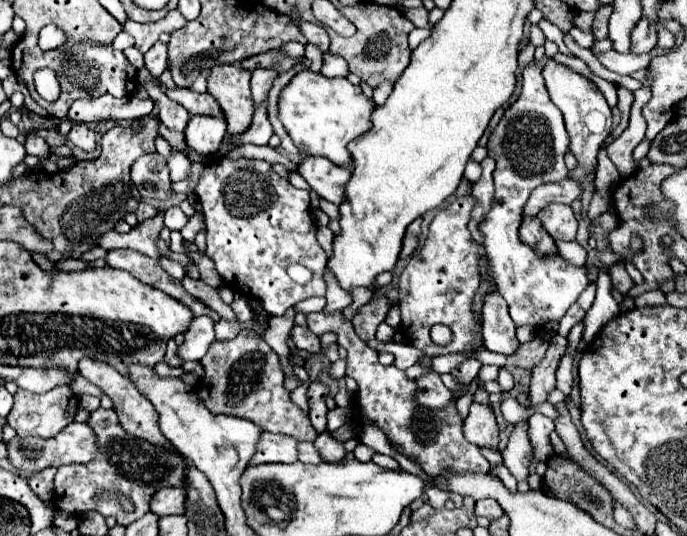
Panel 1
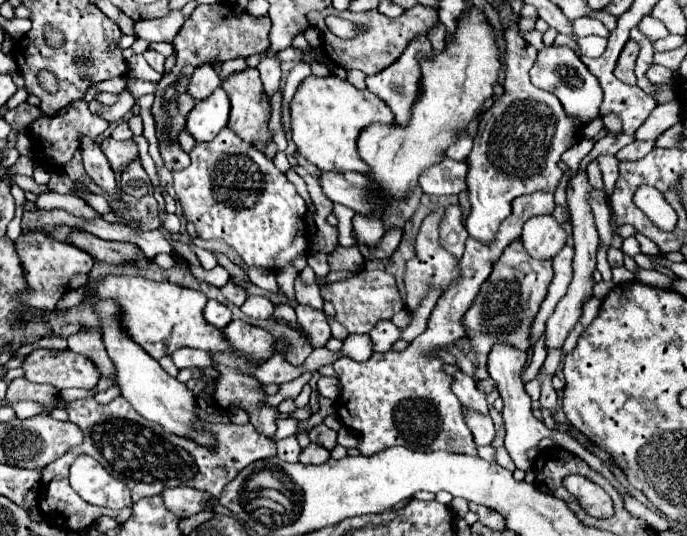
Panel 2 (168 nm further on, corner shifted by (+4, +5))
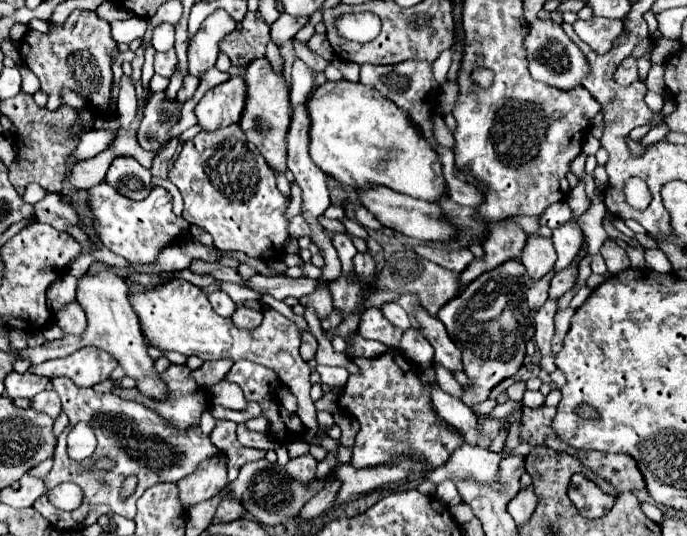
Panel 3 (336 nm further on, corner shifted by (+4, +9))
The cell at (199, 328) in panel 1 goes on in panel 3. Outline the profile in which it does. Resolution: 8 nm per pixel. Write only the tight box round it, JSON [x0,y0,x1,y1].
[209,290,237,316]

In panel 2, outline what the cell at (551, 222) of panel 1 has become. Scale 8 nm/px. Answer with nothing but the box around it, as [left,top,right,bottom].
[521,214,567,260]

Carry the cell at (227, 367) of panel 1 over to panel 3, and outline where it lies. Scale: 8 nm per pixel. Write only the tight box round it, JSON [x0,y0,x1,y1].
[233,306,263,330]

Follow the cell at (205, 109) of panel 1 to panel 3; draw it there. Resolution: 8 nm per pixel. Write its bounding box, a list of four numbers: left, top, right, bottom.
[189,10,235,76]

